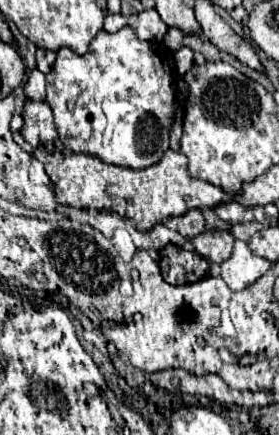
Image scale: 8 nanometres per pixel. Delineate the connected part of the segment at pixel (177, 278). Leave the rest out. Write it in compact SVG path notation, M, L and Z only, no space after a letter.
M167 245L159 251L159 269L167 283L185 285L207 277L209 261L177 245Z

